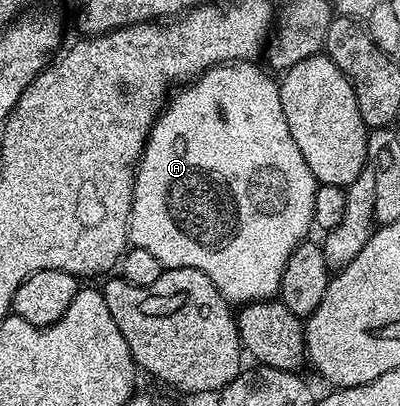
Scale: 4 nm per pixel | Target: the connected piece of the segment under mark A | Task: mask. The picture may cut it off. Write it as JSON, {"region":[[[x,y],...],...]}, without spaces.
{"region":[[[251,61],[218,64],[170,96],[163,112],[155,120],[147,144],[143,146],[143,158],[137,164],[135,200],[131,206],[131,220],[127,226],[131,247],[140,247],[148,253],[153,253],[153,257],[161,261],[164,269],[184,267],[205,273],[205,277],[213,281],[215,288],[232,305],[258,303],[260,299],[278,296],[281,277],[285,273],[289,257],[299,248],[299,244],[310,236],[307,234],[313,231],[313,197],[317,186],[315,178],[309,164],[305,162],[301,149],[297,149],[297,141],[293,141],[293,133],[289,133],[289,121],[285,121],[285,109],[281,109],[278,82],[274,78],[271,80],[261,68],[255,66],[259,65]]]}

